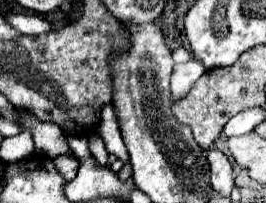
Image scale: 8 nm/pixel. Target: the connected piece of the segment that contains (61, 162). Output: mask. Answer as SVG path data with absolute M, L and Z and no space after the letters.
M67 154L57 156L57 158L53 160L53 164L55 164L55 168L57 168L65 178L73 178L73 176L77 174L77 160L71 158L71 156L67 156Z

